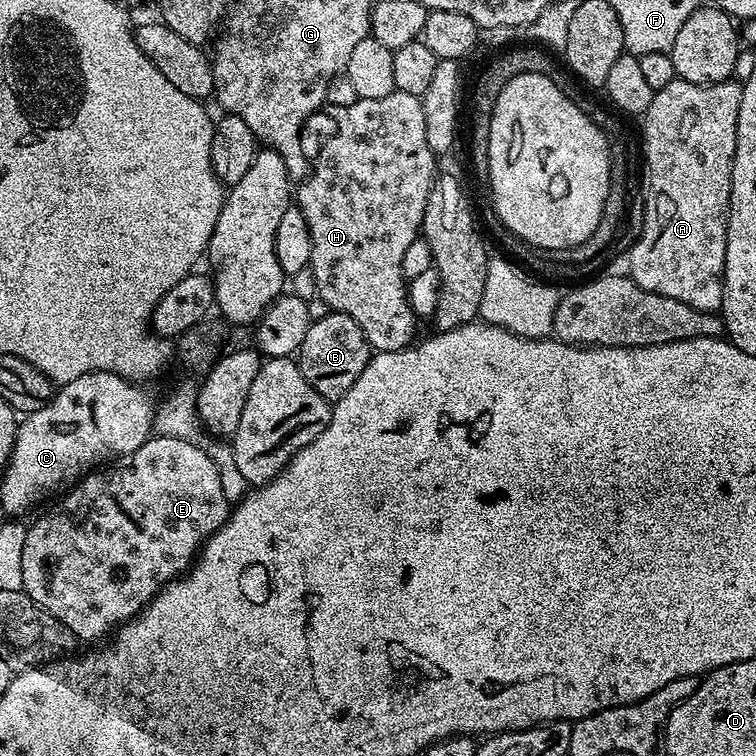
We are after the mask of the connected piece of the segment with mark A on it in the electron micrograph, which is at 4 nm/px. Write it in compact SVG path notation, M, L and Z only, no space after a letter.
M679 78L670 82L670 86L655 89L650 106L642 114L644 120L644 225L640 228L640 237L628 256L628 268L633 282L666 298L678 298L694 310L719 313L724 293L724 263L726 262L726 234L728 233L728 203L732 189L732 171L736 153L736 127L738 126L738 106L742 106L742 87L735 79L729 78L717 84L695 84Z

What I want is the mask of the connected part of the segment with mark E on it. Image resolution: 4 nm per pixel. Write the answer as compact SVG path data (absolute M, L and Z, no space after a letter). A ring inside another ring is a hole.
M153 434L148 437L145 444L138 446L138 450L134 450L134 454L121 456L115 462L87 473L75 487L65 491L55 501L57 504L49 512L42 513L33 524L27 525L26 542L22 542L22 591L38 606L49 611L54 618L58 618L63 626L68 627L77 641L100 640L104 635L107 637L124 621L136 616L159 594L164 585L183 576L192 567L192 562L196 559L202 545L228 520L230 501L226 498L226 490L222 490L222 478L218 478L218 468L214 466L207 447L199 448L200 446L199 443L190 440Z

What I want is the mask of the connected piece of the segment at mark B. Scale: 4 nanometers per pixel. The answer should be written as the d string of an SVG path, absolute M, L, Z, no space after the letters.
M330 310L326 314L326 318L318 318L309 323L306 338L302 338L300 343L298 363L306 382L310 382L310 386L314 386L314 390L318 390L318 394L322 394L322 398L335 402L342 398L342 394L346 394L346 390L350 390L350 386L354 386L358 374L362 374L362 370L369 367L368 359L371 356L374 356L374 350L368 345L366 334L362 334L362 326L358 326L358 322L354 322L354 318Z

